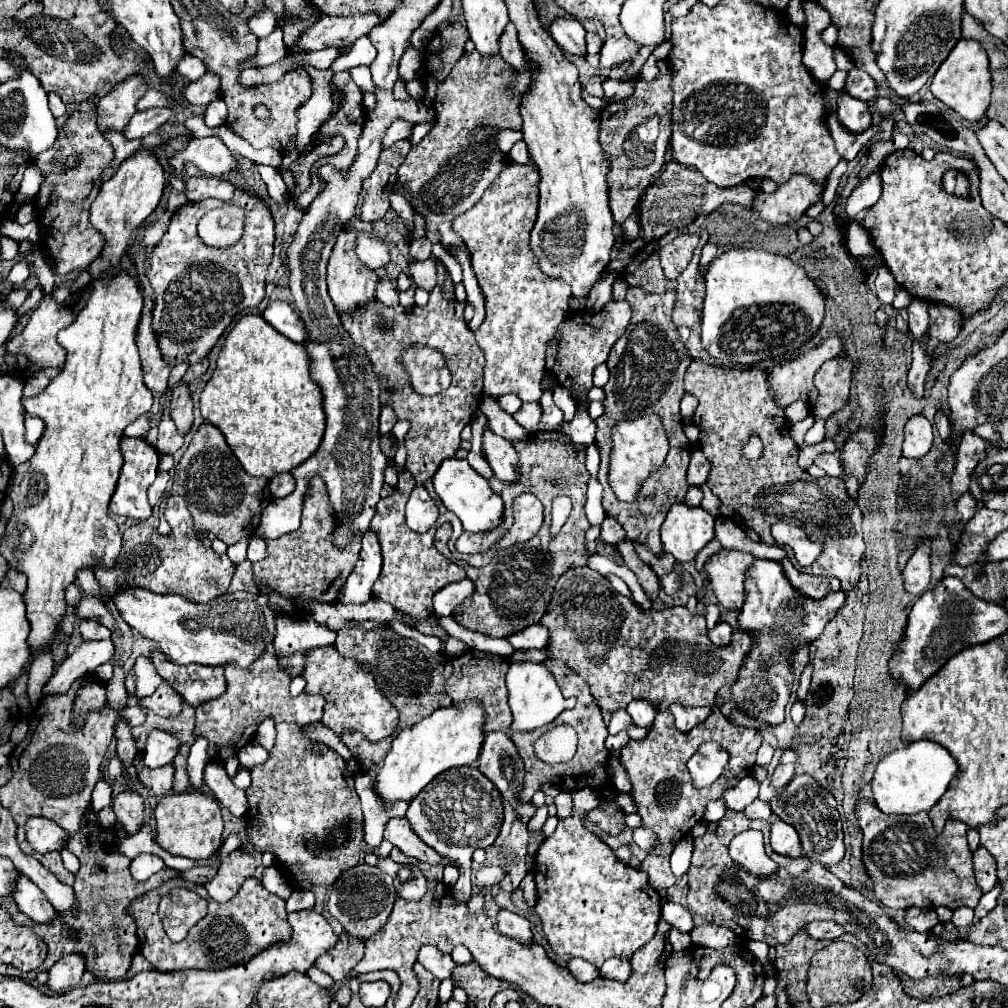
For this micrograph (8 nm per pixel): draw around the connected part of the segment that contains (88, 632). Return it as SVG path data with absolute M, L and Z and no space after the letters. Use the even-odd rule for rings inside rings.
M82 620L80 634L84 640L102 640L104 636L110 636L110 630L96 620Z

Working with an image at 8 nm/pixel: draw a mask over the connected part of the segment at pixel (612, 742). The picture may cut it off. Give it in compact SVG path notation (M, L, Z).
M620 732L620 734L608 735L605 740L605 746L609 753L613 754L614 750L624 748L628 742L630 742L628 732Z

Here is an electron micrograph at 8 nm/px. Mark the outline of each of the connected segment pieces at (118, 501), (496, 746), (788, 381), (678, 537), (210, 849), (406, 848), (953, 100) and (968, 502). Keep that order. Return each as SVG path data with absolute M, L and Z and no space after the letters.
M122 438L122 454L124 454L124 466L122 466L122 474L120 474L116 492L110 500L110 510L118 516L130 516L136 520L146 520L152 514L146 492L148 492L148 488L154 482L156 472L158 472L158 452L154 446L146 444L140 438Z
M488 732L484 736L478 768L486 778L494 782L498 792L518 810L520 816L534 816L534 804L524 804L518 800L518 790L522 790L524 778L524 762L506 732Z
M830 334L826 340L818 342L808 352L788 362L780 362L770 372L770 378L768 378L772 392L778 394L778 404L782 408L786 408L790 402L796 402L796 400L814 404L814 398L818 398L818 394L814 394L812 378L818 366L842 354L842 348L844 348L844 342L836 334Z
M674 504L660 528L662 544L678 562L690 562L714 538L714 518L704 508Z
M200 790L162 798L154 808L154 818L156 818L156 842L172 856L202 860L214 856L222 844L224 822L220 816L218 802Z
M390 818L384 830L384 838L388 842L392 842L394 846L398 846L406 856L416 858L420 862L428 862L428 864L440 864L440 866L456 866L456 862L440 856L436 850L432 850L430 846L426 846L408 826L406 818Z
M962 38L958 46L950 52L946 62L934 74L930 90L940 102L950 106L964 120L980 122L986 116L986 110L990 104L990 68L988 68L988 58L982 46L974 40Z
M966 490L966 494L960 494L960 498L956 502L956 508L960 512L962 522L968 522L974 516L974 498L972 498L972 494L968 490Z

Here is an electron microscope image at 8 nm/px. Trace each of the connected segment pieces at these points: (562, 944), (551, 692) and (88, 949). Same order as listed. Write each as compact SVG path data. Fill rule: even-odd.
M582 788L572 794L572 814L560 820L556 832L542 842L534 860L534 876L538 888L536 914L542 920L550 948L564 962L584 958L600 968L612 956L632 958L634 950L654 936L660 920L660 896L648 884L642 870L622 864L584 826L584 812L594 806L598 806L598 794L594 790Z
M510 662L510 670L506 674L506 688L508 688L508 702L514 716L510 730L526 730L526 732L536 730L542 724L552 722L568 706L552 672L544 664Z
M92 808L88 810L88 814L84 814L82 830L74 834L74 838L70 840L66 840L66 832L48 818L30 818L30 822L26 824L26 836L34 850L50 852L68 848L80 860L80 870L76 872L76 882L74 882L74 892L76 892L74 906L66 912L56 912L50 924L34 926L36 934L40 934L48 944L48 958L42 970L50 970L66 954L80 954L86 960L86 970L92 972L98 980L108 982L108 980L122 980L130 968L132 956L138 952L134 918L126 914L126 906L130 906L130 902L136 896L152 890L154 886L170 878L176 878L176 872L166 868L142 884L136 882L128 870L130 860L126 856L108 854L106 848L96 840L98 832L100 826Z

